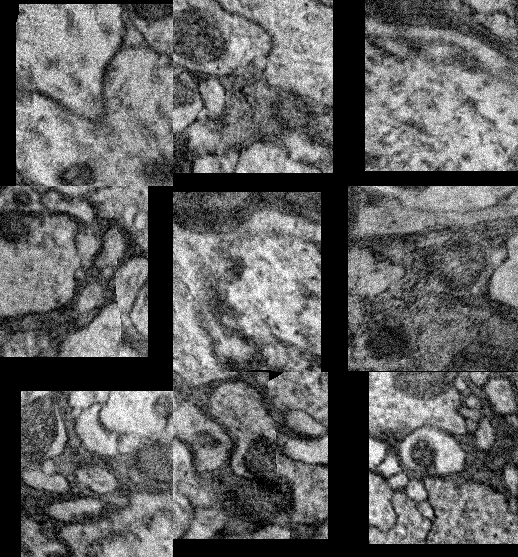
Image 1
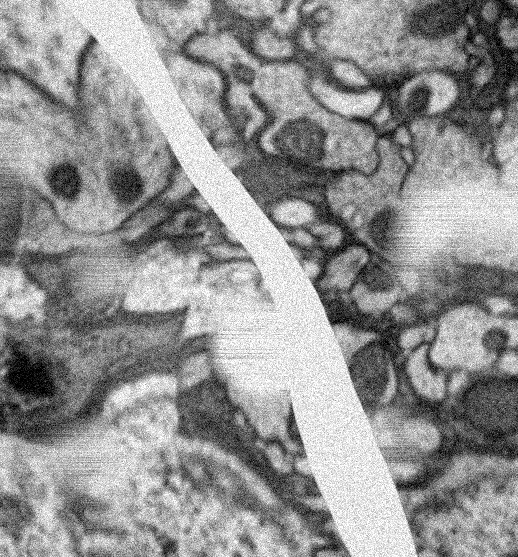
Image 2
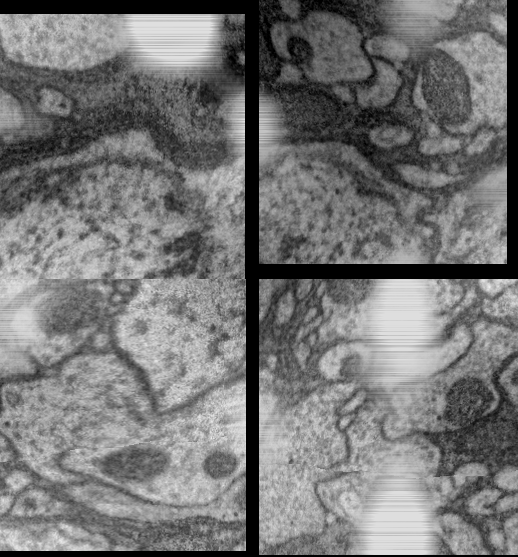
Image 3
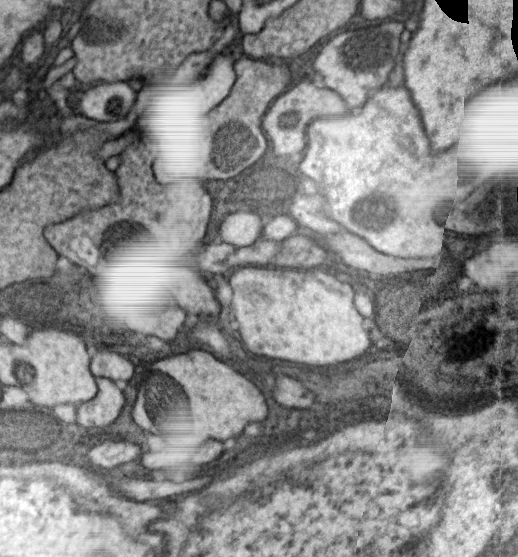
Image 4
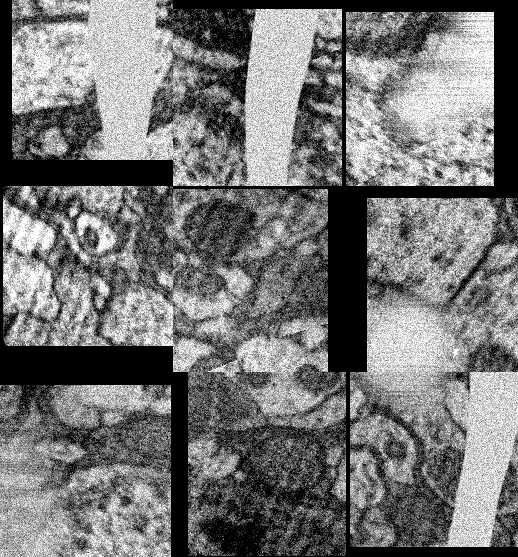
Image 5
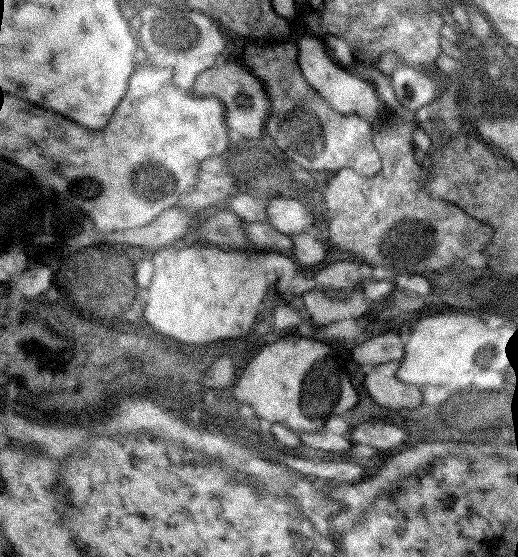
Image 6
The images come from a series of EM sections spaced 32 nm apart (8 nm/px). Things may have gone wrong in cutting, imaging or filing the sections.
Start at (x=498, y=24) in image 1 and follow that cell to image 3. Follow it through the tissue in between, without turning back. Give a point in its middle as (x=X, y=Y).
(x=481, y=143)

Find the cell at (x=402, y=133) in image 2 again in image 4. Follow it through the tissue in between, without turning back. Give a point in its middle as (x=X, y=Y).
(x=112, y=148)

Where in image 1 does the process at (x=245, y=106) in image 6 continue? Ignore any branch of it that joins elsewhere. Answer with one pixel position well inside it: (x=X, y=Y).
(x=210, y=444)

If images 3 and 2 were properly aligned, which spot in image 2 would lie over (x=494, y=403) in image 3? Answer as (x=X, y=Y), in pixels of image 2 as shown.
(x=268, y=143)

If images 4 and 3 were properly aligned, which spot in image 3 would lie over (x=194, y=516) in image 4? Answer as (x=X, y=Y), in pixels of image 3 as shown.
(x=466, y=211)

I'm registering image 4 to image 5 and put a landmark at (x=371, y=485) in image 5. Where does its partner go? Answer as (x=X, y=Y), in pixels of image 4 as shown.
(x=317, y=158)

